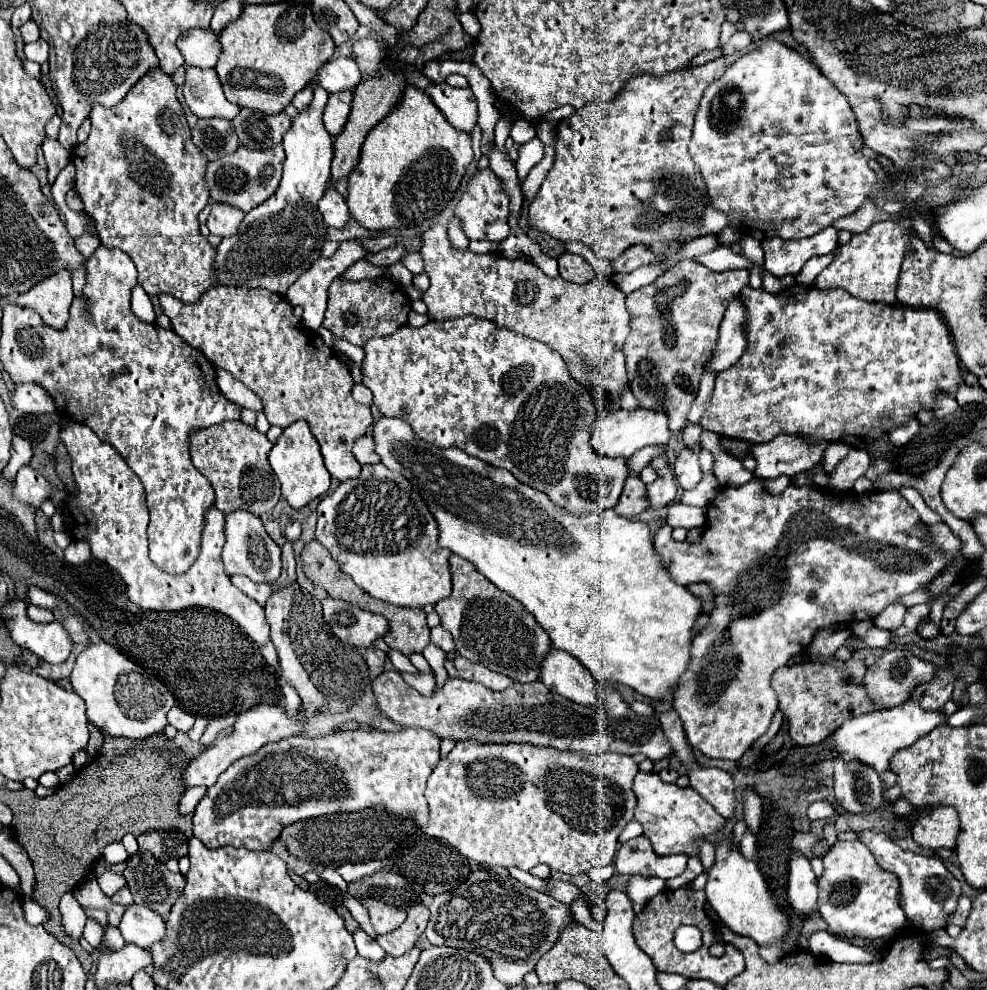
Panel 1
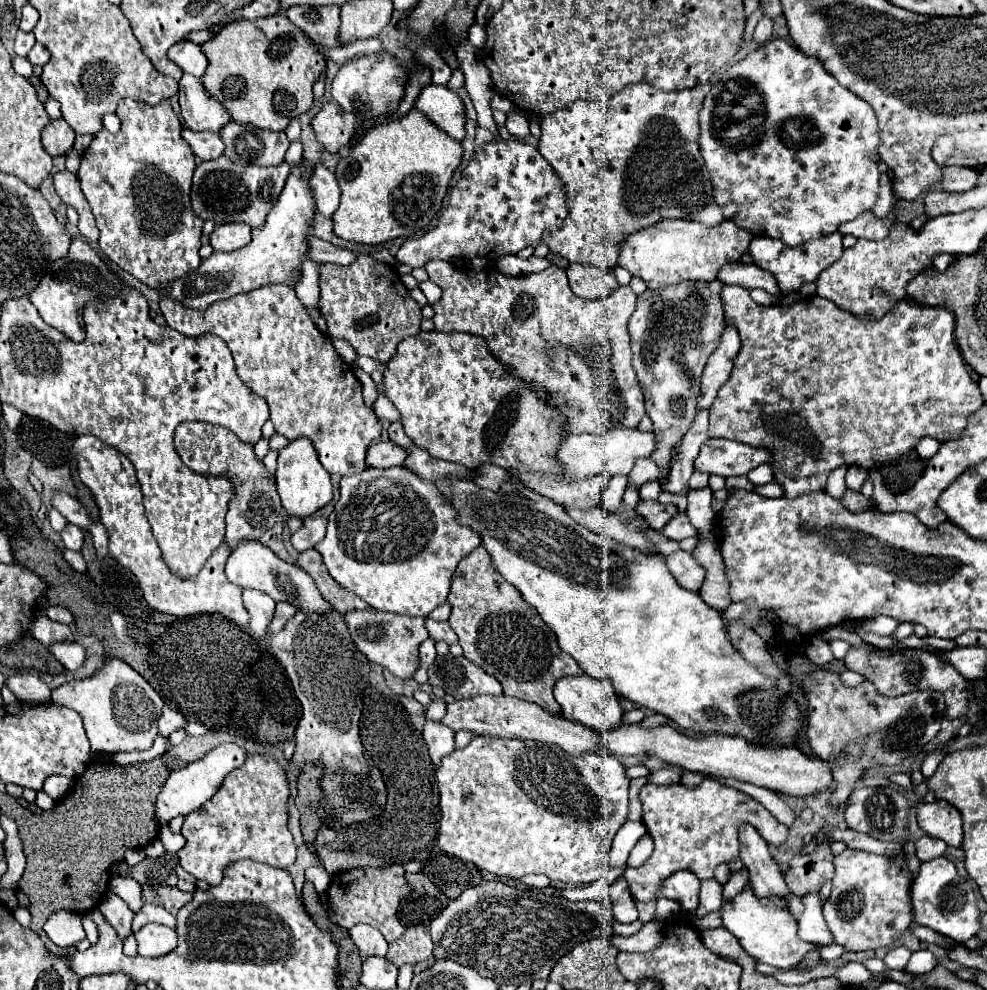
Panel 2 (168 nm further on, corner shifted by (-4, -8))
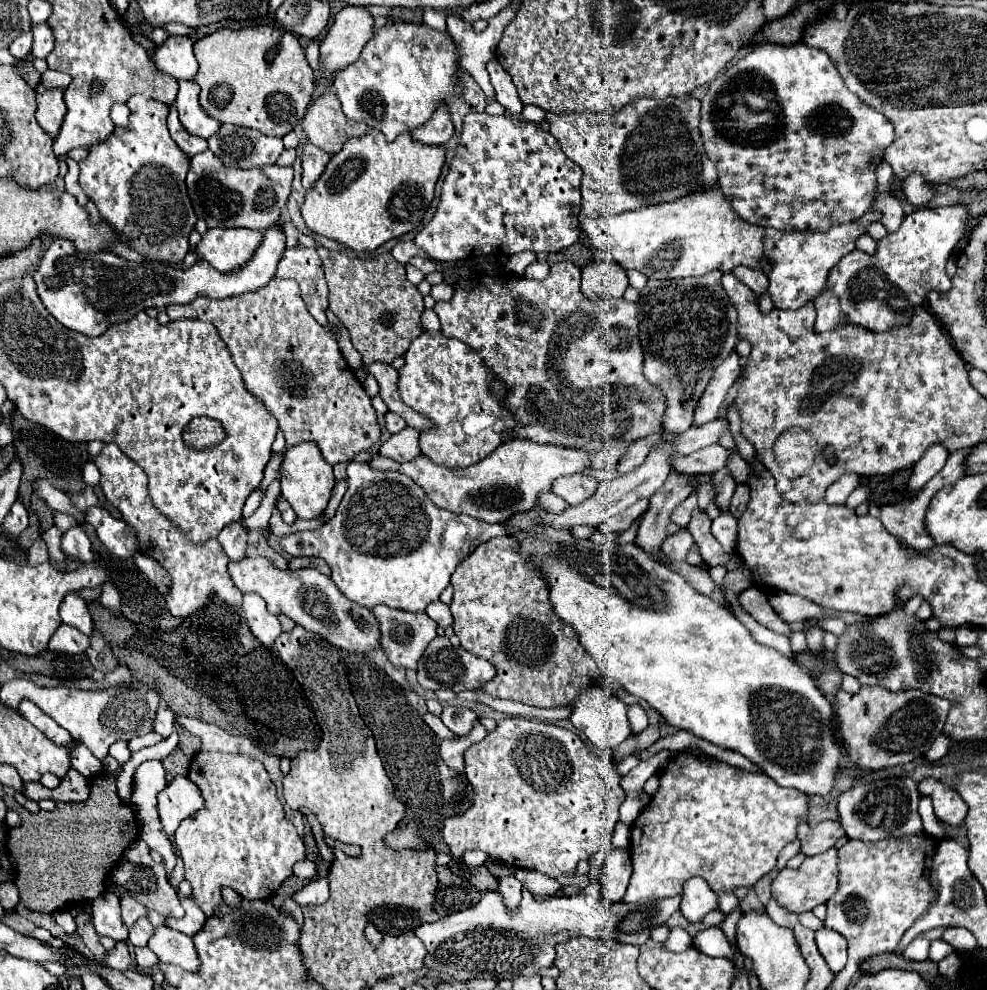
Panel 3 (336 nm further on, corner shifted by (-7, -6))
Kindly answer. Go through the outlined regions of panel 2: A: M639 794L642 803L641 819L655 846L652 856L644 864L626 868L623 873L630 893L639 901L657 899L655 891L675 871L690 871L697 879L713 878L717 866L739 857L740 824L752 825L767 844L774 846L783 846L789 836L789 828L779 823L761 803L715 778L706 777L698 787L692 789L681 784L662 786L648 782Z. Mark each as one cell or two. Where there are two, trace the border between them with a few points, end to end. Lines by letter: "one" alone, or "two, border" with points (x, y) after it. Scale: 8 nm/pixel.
A: one

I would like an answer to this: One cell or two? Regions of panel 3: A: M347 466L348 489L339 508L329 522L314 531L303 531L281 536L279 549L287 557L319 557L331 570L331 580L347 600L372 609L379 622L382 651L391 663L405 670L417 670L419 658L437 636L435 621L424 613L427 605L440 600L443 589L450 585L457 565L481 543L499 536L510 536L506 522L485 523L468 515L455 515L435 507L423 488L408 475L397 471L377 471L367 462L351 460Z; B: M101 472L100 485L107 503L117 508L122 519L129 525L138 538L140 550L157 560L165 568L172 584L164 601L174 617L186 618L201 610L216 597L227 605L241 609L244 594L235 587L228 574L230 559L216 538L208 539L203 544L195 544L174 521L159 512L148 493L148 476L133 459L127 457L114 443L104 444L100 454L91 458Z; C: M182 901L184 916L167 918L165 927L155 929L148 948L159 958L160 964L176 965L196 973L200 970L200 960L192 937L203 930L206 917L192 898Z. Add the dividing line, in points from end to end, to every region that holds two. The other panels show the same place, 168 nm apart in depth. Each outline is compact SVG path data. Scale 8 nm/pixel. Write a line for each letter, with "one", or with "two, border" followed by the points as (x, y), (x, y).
A: two, border (372, 610), (382, 603), (401, 610), (423, 612)
B: one
C: two, border (165, 926), (184, 932), (191, 938)

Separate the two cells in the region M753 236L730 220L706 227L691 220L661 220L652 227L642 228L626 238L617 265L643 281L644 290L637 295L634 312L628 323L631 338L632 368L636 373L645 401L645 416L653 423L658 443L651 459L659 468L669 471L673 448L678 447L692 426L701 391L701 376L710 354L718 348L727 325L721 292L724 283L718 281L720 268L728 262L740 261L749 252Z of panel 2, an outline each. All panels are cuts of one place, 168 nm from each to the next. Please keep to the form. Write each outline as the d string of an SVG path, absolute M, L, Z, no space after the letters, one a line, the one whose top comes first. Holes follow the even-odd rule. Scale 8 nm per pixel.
M661 220L626 238L617 265L643 281L644 287L661 289L667 285L692 281L714 281L720 268L728 262L740 261L749 252L753 236L730 220L706 227L691 220Z
M716 278L714 281L687 280L661 289L644 287L642 294L637 295L634 312L628 323L633 353L632 368L644 395L645 416L652 421L653 431L658 437L656 451L653 451L651 459L666 471L669 471L673 462L673 448L678 447L699 411L697 400L701 391L702 372L710 354L718 348L722 332L727 325L721 298L724 285Z

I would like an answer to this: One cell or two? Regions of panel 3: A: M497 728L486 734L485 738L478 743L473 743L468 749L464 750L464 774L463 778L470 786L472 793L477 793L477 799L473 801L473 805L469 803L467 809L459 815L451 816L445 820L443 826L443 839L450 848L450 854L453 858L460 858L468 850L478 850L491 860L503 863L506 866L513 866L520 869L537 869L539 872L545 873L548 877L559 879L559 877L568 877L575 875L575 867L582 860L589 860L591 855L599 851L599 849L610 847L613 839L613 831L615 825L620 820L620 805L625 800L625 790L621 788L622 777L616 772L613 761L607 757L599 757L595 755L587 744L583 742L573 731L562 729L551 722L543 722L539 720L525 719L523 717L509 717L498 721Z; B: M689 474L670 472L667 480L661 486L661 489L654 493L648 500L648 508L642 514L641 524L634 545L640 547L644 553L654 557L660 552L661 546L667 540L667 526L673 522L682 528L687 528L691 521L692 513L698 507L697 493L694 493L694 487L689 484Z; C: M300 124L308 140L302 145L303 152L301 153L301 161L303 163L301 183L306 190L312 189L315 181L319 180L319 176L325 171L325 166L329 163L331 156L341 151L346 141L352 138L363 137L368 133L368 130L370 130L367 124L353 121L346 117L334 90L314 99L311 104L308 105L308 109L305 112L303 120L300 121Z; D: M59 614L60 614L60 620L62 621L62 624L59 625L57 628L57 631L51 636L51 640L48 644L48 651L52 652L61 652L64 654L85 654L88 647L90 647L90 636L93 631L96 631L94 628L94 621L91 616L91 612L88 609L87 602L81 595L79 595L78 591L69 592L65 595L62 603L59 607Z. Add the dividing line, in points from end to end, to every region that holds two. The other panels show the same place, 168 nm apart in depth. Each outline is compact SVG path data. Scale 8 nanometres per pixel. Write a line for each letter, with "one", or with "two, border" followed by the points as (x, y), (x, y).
A: one
B: two, border (693, 491), (672, 511), (670, 515), (671, 521)
C: two, border (308, 139), (312, 144), (318, 146), (330, 156)
D: two, border (62, 624), (74, 626), (89, 636)

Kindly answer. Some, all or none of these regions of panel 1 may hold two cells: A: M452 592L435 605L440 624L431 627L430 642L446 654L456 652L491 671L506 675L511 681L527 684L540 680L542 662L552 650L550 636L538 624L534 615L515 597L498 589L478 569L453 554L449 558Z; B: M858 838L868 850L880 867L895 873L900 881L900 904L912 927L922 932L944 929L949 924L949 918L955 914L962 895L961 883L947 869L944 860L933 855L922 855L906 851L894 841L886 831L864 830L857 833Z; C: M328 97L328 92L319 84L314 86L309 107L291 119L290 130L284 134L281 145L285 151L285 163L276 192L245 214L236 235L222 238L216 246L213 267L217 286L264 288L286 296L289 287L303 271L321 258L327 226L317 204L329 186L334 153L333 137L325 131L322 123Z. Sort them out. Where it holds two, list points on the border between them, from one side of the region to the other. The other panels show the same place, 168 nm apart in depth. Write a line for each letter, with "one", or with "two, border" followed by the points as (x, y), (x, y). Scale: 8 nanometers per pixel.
A: two, border (440, 624), (450, 634), (455, 651)
B: one
C: one

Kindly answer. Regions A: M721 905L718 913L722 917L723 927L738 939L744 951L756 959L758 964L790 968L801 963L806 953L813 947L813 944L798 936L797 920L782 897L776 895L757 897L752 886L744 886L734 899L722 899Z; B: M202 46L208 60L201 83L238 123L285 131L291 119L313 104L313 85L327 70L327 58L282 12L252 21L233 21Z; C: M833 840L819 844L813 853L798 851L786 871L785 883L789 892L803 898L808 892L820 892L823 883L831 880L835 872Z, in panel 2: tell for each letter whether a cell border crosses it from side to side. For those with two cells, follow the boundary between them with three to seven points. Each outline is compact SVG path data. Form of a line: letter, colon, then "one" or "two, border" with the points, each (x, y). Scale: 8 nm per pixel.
A: one
B: one
C: one

